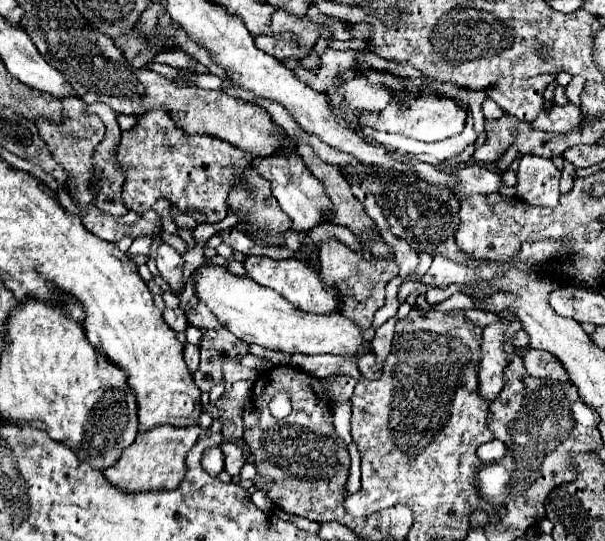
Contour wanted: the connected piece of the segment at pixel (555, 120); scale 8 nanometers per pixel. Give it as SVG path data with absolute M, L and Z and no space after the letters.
M567 103L565 107L555 105L551 113L541 111L537 115L537 119L531 123L531 127L539 129L539 131L549 131L549 133L567 133L567 131L583 125L583 121L585 119L581 115L581 109Z

